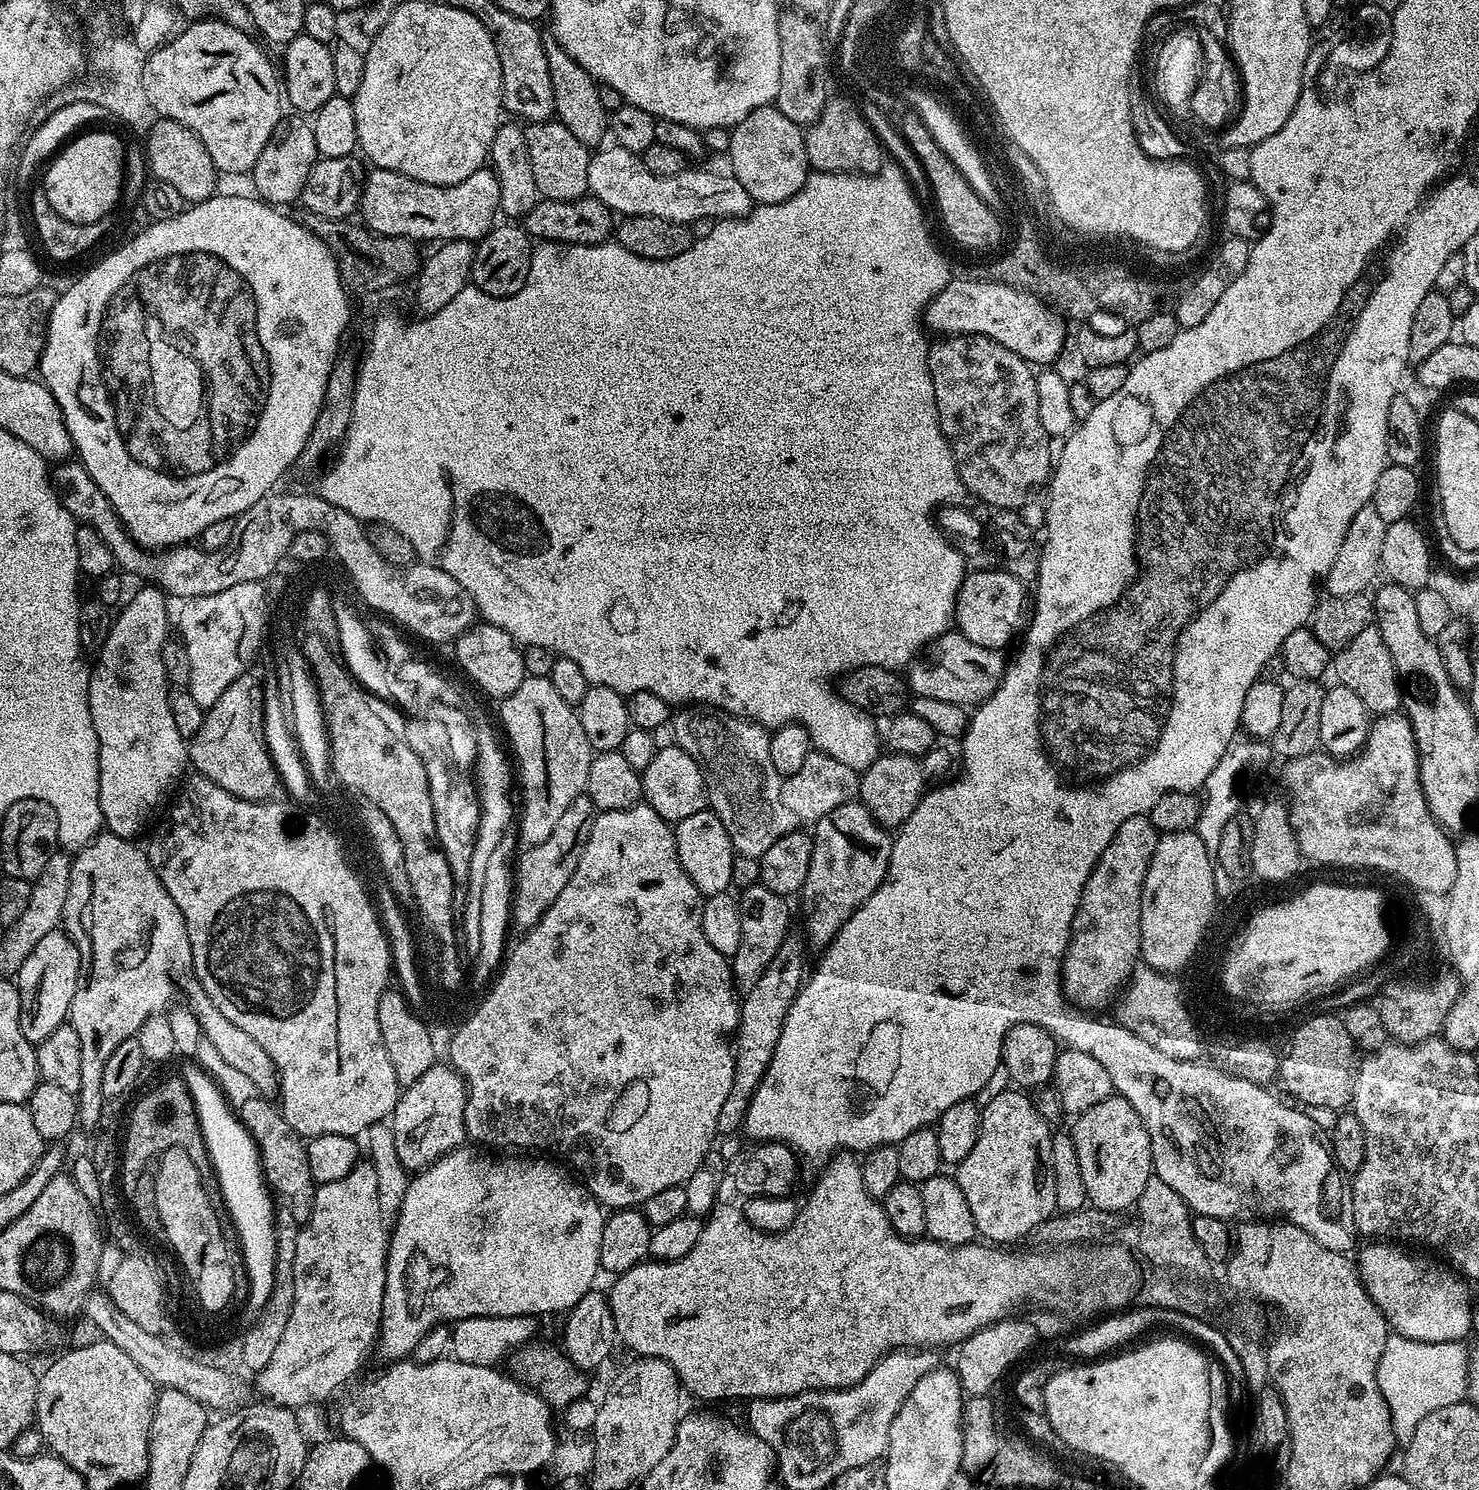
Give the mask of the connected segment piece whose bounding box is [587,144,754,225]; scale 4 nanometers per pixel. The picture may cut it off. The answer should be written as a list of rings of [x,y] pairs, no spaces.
[[[612,144],[589,157],[587,166],[588,192],[599,199],[615,213],[622,216],[660,217],[674,220],[679,224],[691,225],[692,222],[710,217],[715,220],[740,219],[748,215],[754,207],[754,201],[745,187],[730,174],[722,176],[706,170],[685,169],[674,178],[659,178],[651,174],[644,164],[643,159],[617,144]]]

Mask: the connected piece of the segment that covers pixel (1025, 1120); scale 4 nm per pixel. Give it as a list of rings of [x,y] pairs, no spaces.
[[[1011,1091],[998,1093],[988,1105],[985,1103],[981,1107],[980,1133],[974,1142],[974,1150],[970,1150],[970,1154],[966,1154],[966,1158],[954,1168],[954,1179],[962,1194],[966,1194],[977,1233],[996,1246],[1012,1246],[1010,1244],[1023,1236],[1031,1237],[1036,1228],[1056,1212],[1056,1199],[1050,1194],[1052,1174],[1048,1163],[1052,1153],[1053,1129],[1023,1091]]]

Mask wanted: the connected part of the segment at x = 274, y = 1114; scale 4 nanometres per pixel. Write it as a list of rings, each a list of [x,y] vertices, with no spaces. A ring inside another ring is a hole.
[[[256,1095],[238,1107],[238,1117],[259,1149],[260,1165],[269,1189],[288,1203],[288,1208],[297,1222],[303,1222],[312,1211],[312,1200],[316,1197],[318,1187],[310,1174],[308,1146],[284,1120],[283,1111],[277,1105],[275,1108],[272,1103],[271,1099]]]

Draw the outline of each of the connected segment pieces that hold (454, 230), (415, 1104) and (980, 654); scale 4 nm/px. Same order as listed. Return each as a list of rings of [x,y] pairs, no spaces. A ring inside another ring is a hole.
[[[488,166],[479,168],[477,172],[470,174],[470,178],[462,178],[462,182],[458,182],[457,184],[427,184],[426,182],[418,182],[409,176],[391,172],[385,168],[372,168],[364,178],[364,193],[360,199],[358,212],[361,217],[364,215],[364,220],[362,219],[363,227],[377,236],[401,236],[407,240],[417,242],[423,242],[423,240],[441,240],[440,242],[447,242],[449,240],[471,240],[473,242],[479,242],[497,223],[498,213],[500,212],[500,183],[498,182],[495,172]]]
[[[434,1063],[421,1078],[405,1087],[390,1117],[398,1158],[403,1168],[412,1174],[423,1172],[447,1152],[455,1152],[466,1140],[464,1115],[468,1105],[468,1087],[455,1068],[444,1064]]]
[[[959,630],[943,632],[907,669],[906,684],[913,697],[925,696],[940,702],[979,706],[996,693],[1006,667],[1003,651],[975,645]]]

